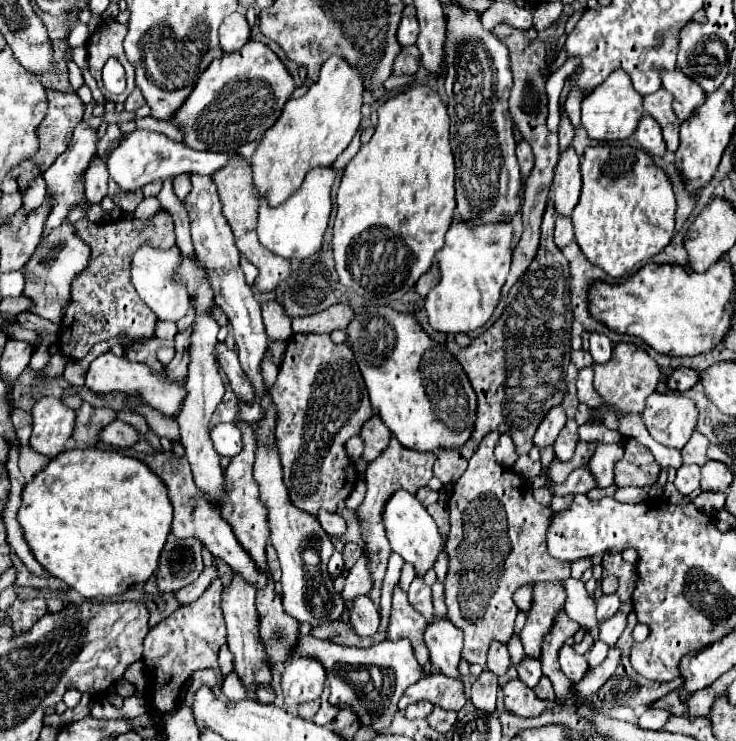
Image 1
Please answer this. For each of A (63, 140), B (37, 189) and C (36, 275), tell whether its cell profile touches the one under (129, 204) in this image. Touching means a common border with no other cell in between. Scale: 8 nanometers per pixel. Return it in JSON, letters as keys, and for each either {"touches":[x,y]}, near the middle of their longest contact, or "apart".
{"A":"apart","B":"apart","C":"apart"}

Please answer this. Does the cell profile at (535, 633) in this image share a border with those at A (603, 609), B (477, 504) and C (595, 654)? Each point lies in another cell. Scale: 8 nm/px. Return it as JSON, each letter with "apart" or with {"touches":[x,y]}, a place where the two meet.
{"A":"apart","B":{"touches":[547,581]},"C":"apart"}

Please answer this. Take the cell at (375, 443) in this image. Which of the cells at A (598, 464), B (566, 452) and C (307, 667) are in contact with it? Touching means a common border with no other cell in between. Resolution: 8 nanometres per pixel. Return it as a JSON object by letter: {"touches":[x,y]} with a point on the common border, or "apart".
{"A":"apart","B":"apart","C":"apart"}

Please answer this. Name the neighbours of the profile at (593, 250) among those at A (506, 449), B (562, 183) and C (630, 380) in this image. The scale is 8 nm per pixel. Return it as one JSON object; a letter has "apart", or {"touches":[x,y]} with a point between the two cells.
{"A":"apart","B":{"touches":[581,187]},"C":"apart"}

